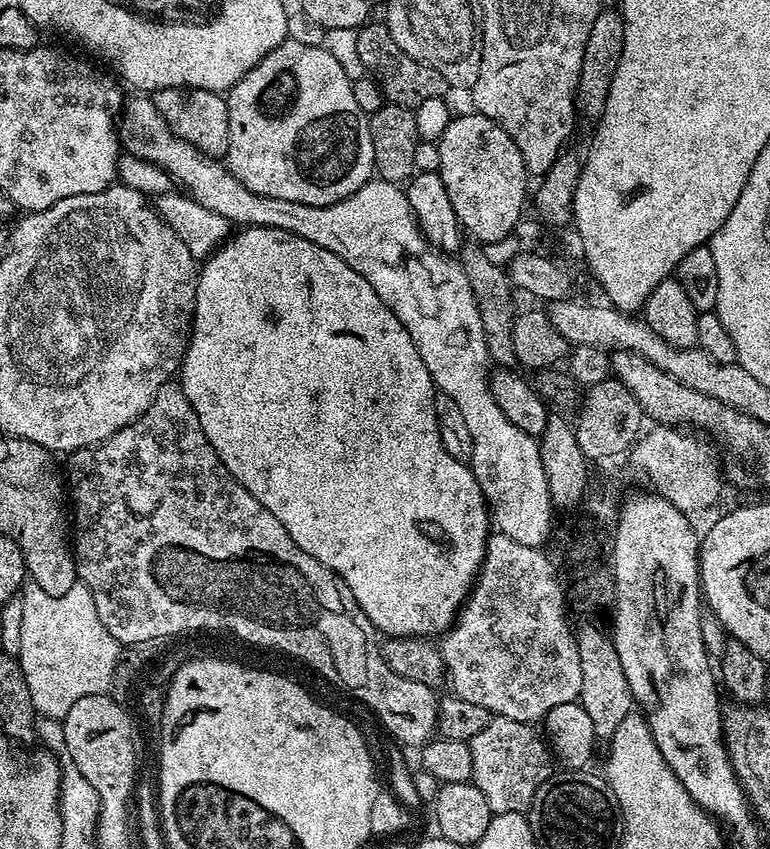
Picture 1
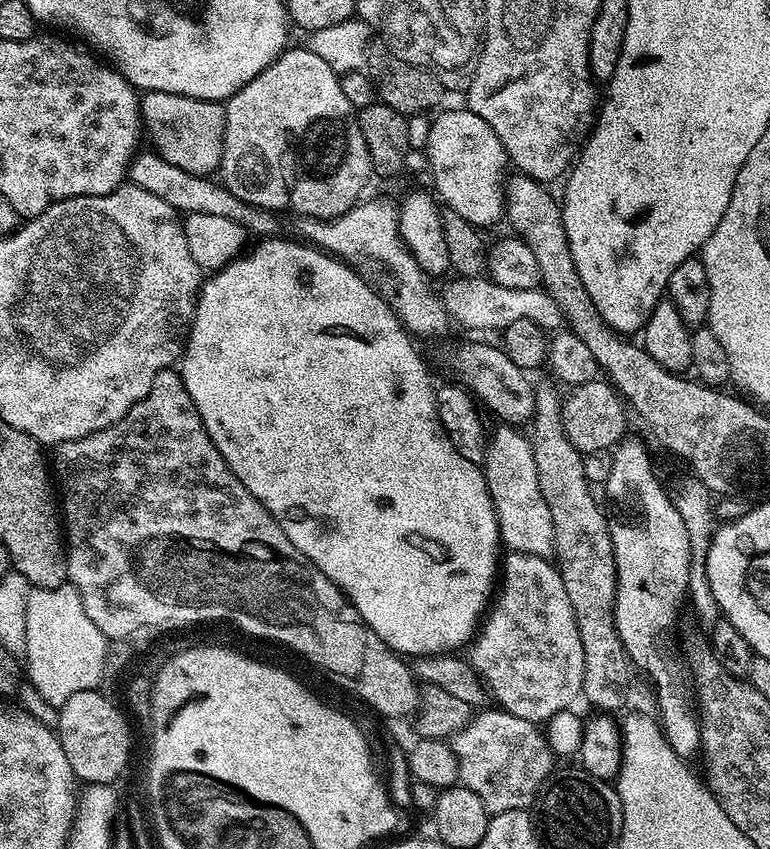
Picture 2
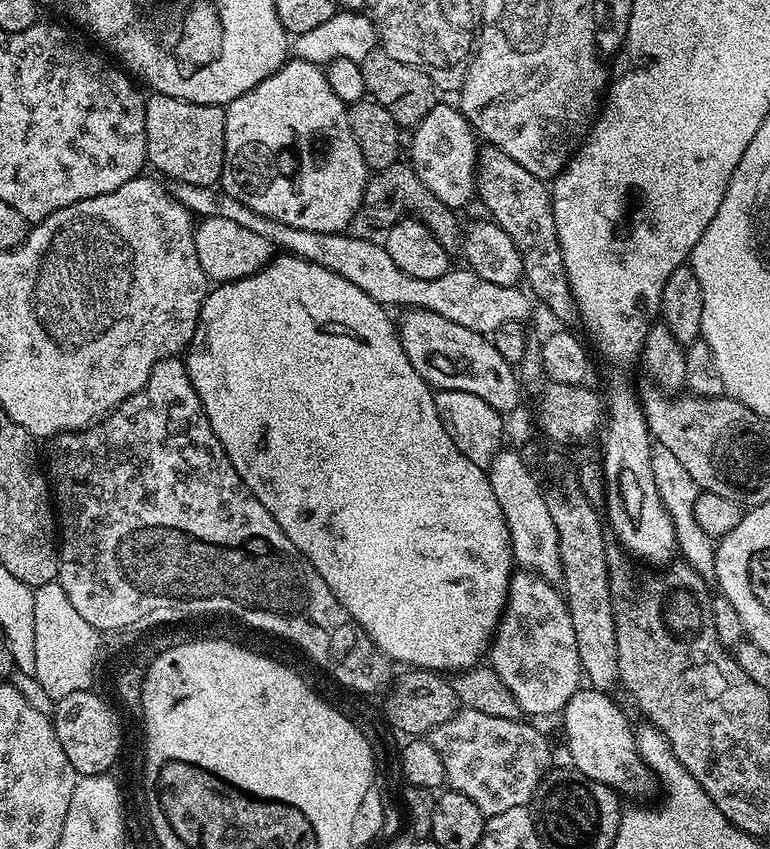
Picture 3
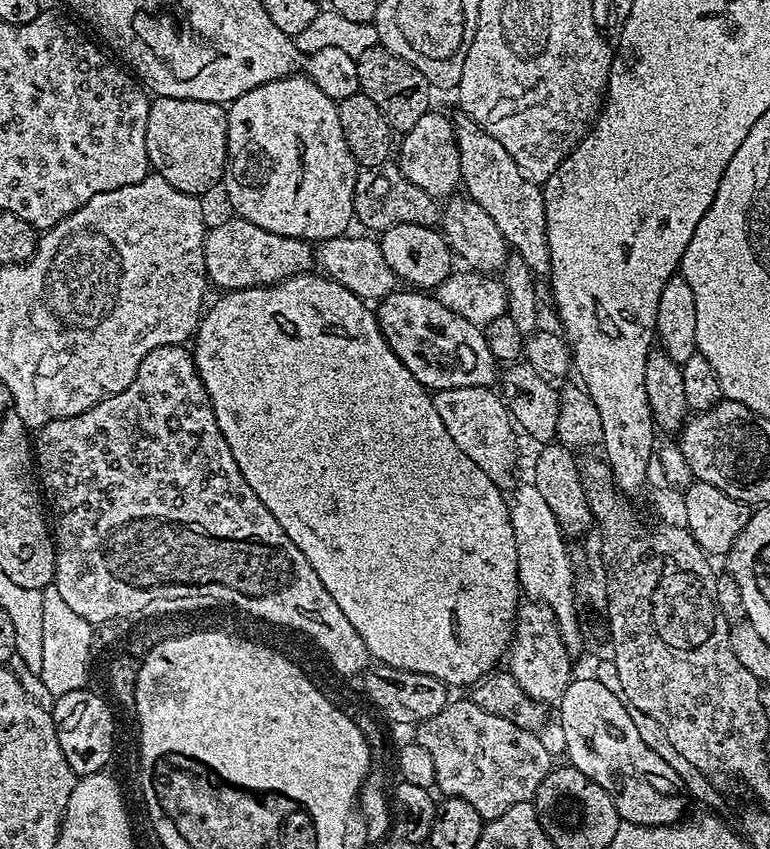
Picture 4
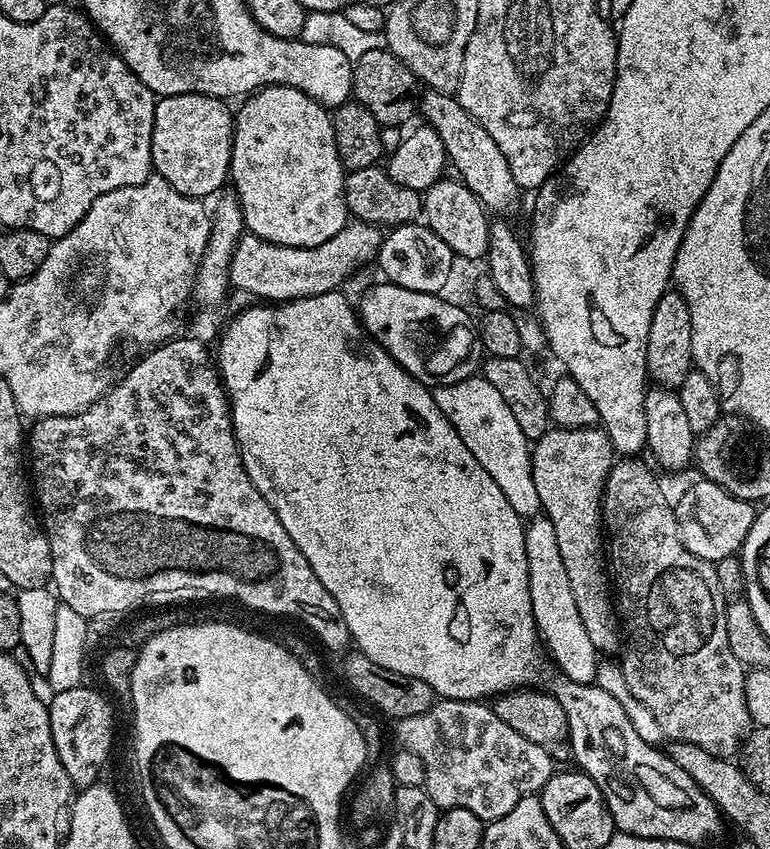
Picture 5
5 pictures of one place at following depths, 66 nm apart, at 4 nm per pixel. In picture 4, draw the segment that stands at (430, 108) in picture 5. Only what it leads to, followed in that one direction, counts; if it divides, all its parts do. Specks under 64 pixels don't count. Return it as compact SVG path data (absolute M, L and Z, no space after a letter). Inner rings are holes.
M457 115L454 120L456 141L458 142L458 158L460 159L460 179L463 191L469 200L478 202L490 218L494 218L494 226L502 230L504 241L515 255L526 262L526 266L537 278L547 277L551 273L550 246L546 234L546 206L541 185L529 180L528 175L506 154L505 148L482 126L474 123L469 116Z

